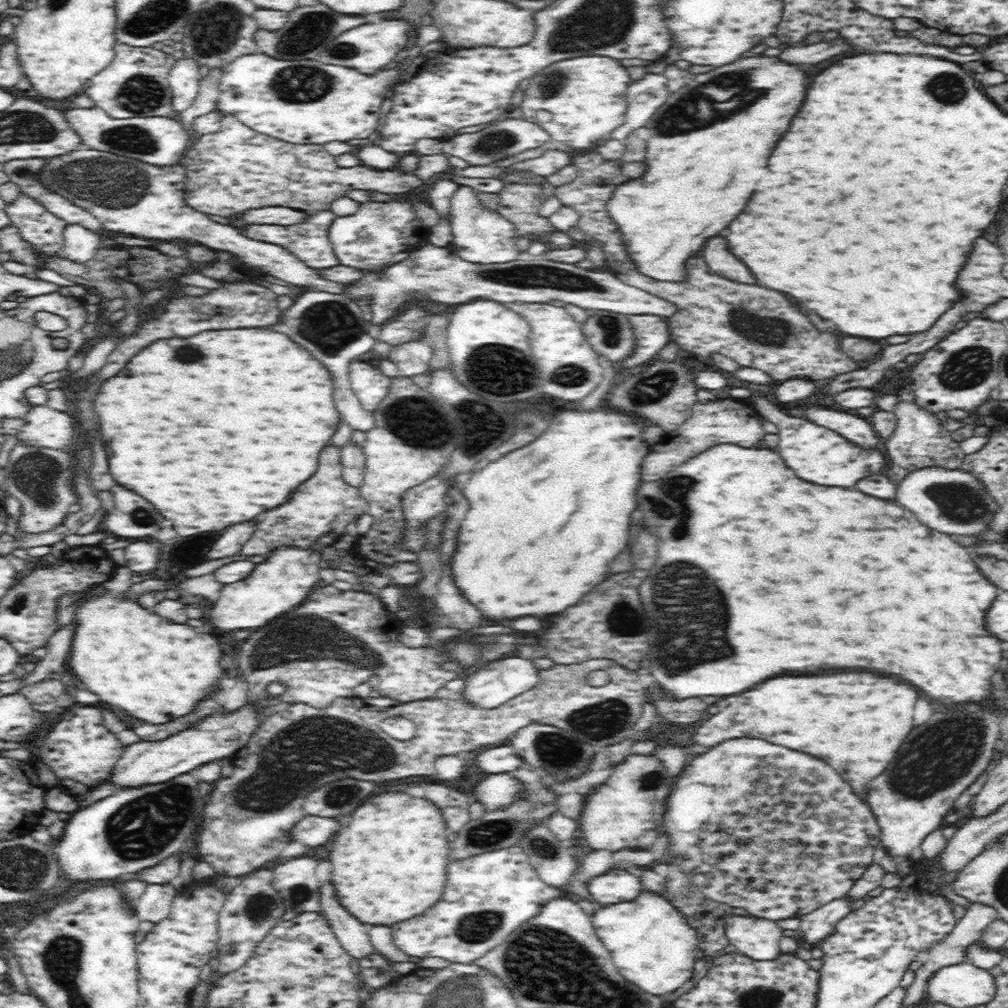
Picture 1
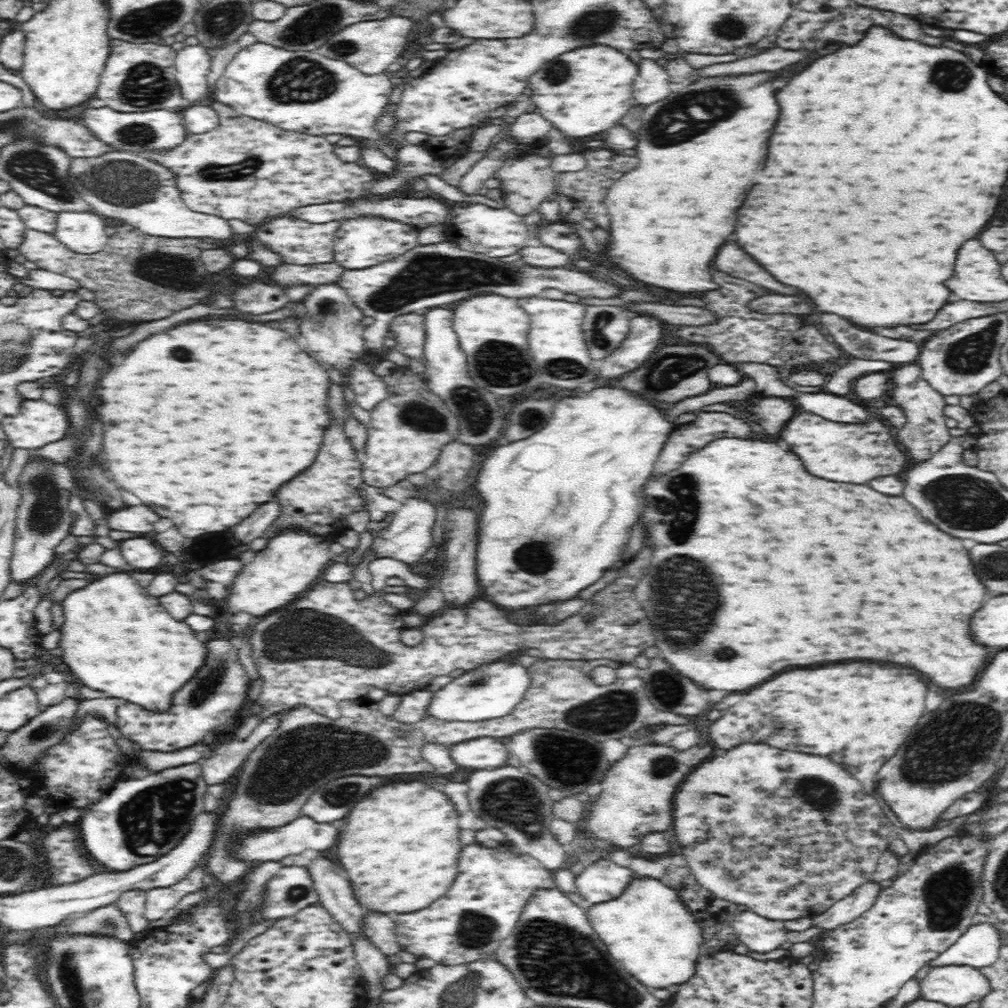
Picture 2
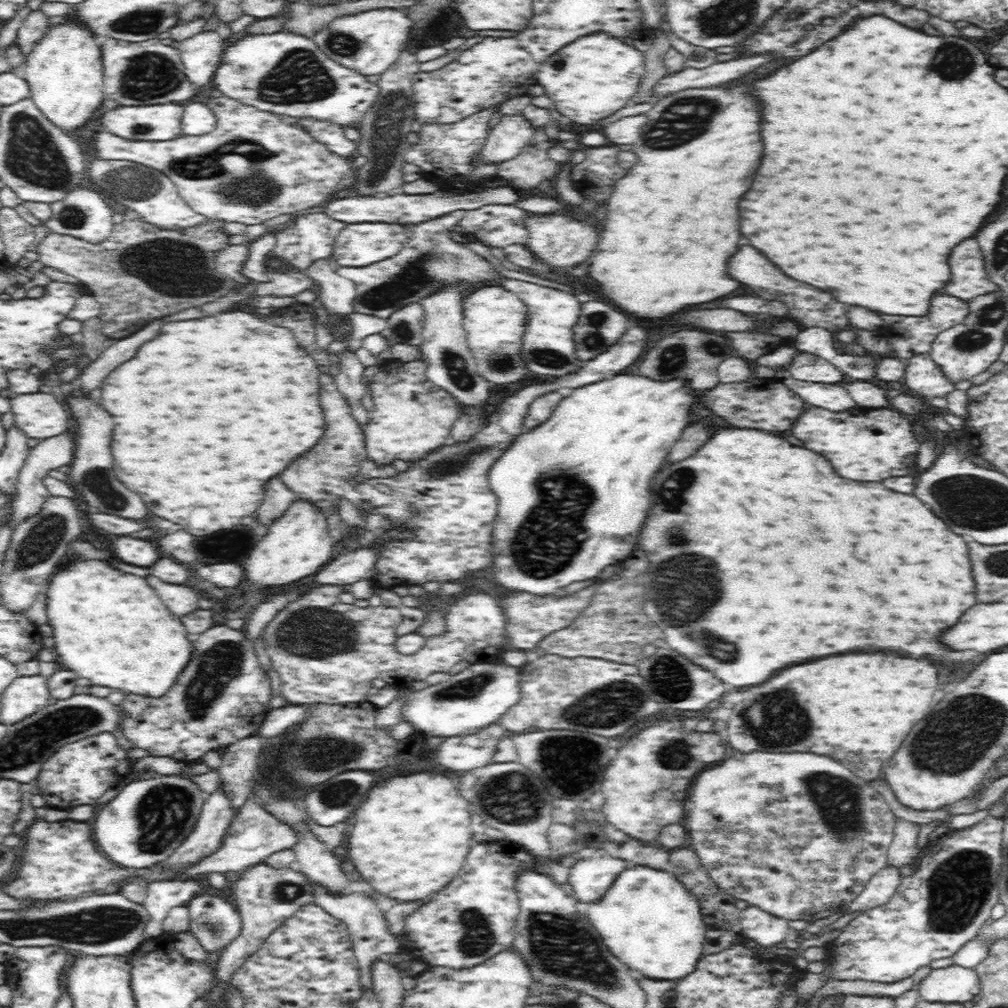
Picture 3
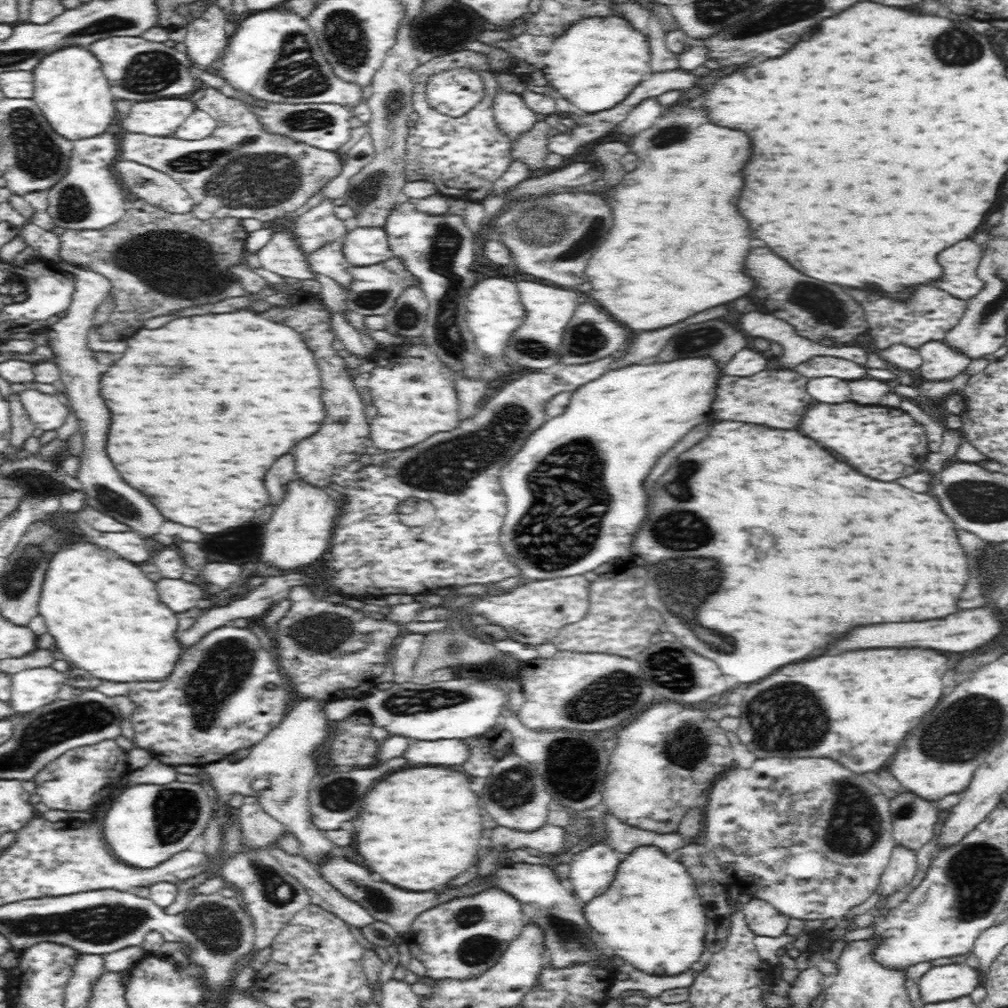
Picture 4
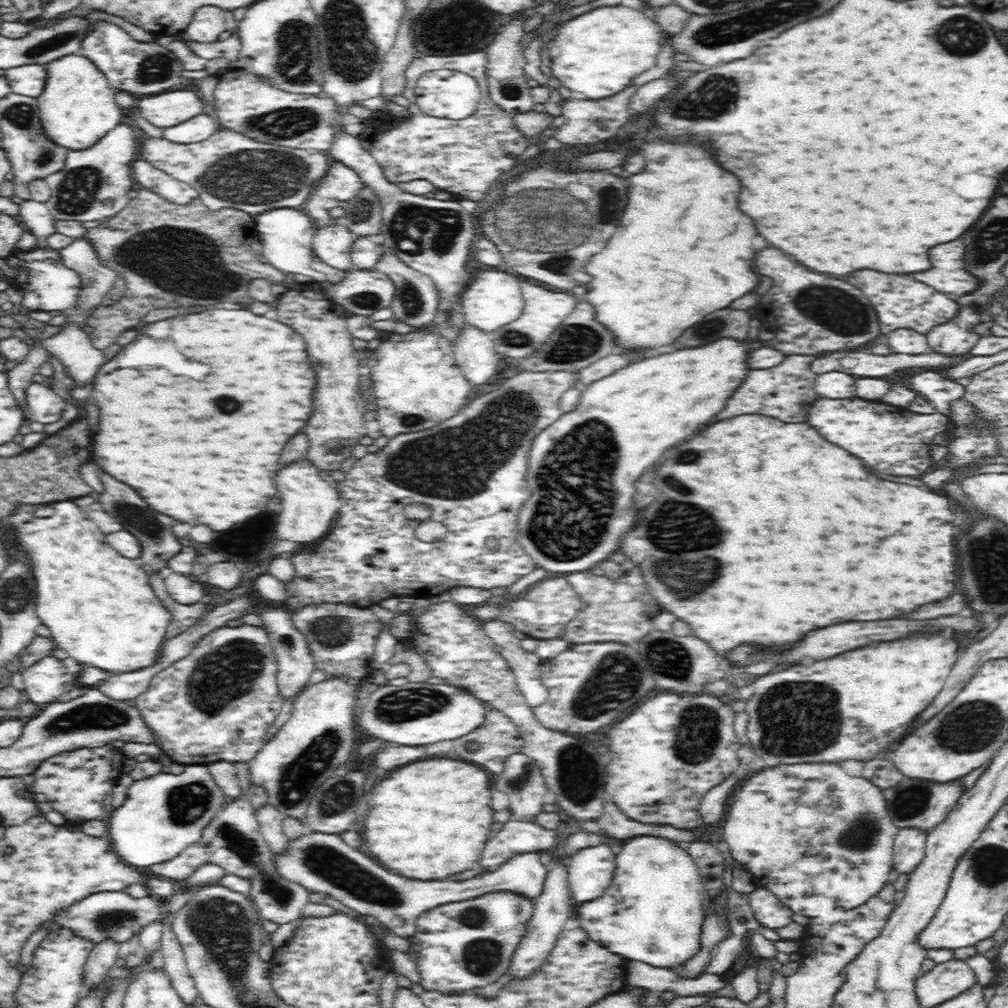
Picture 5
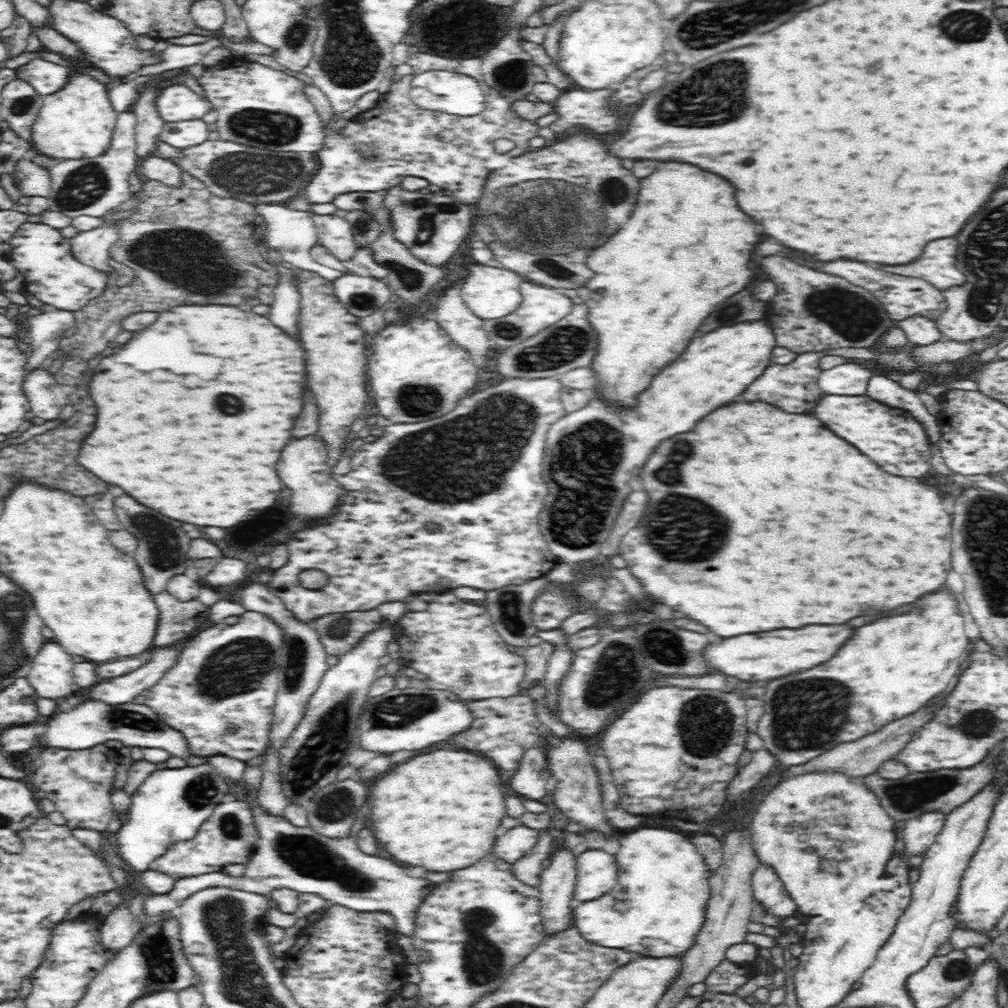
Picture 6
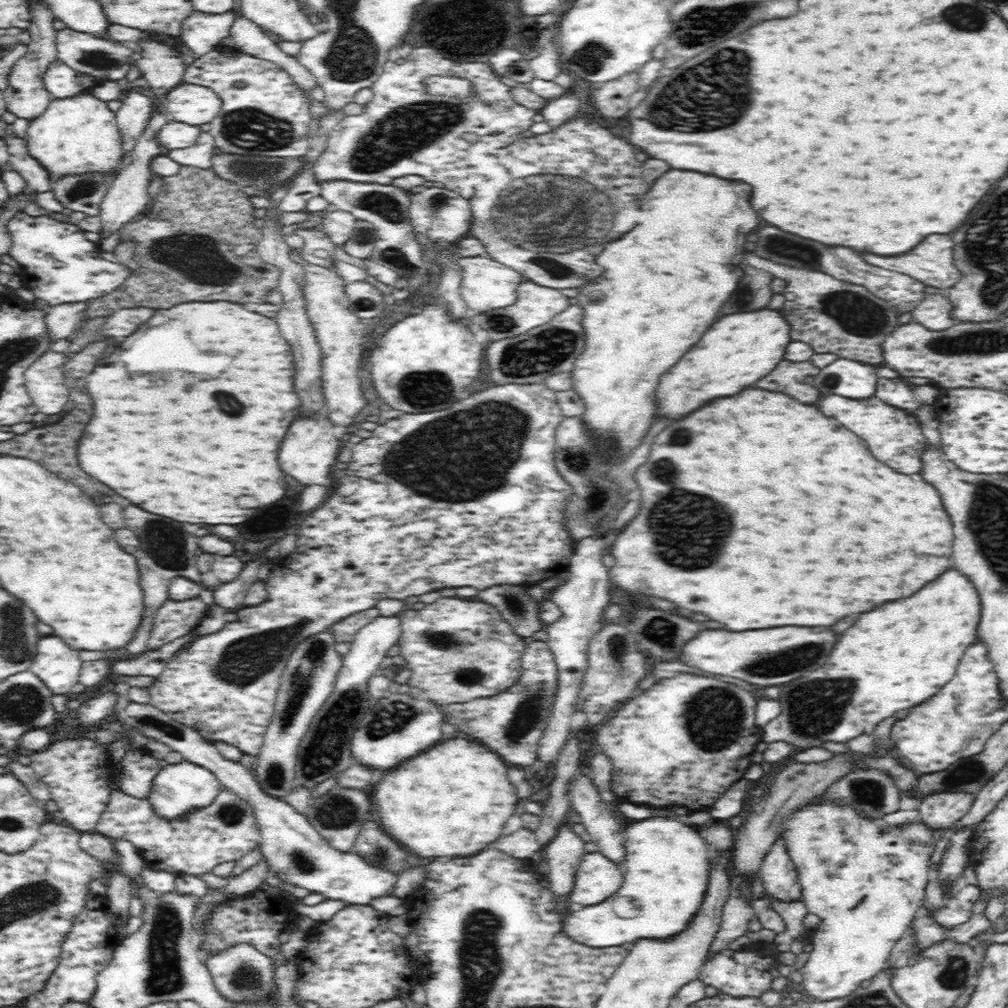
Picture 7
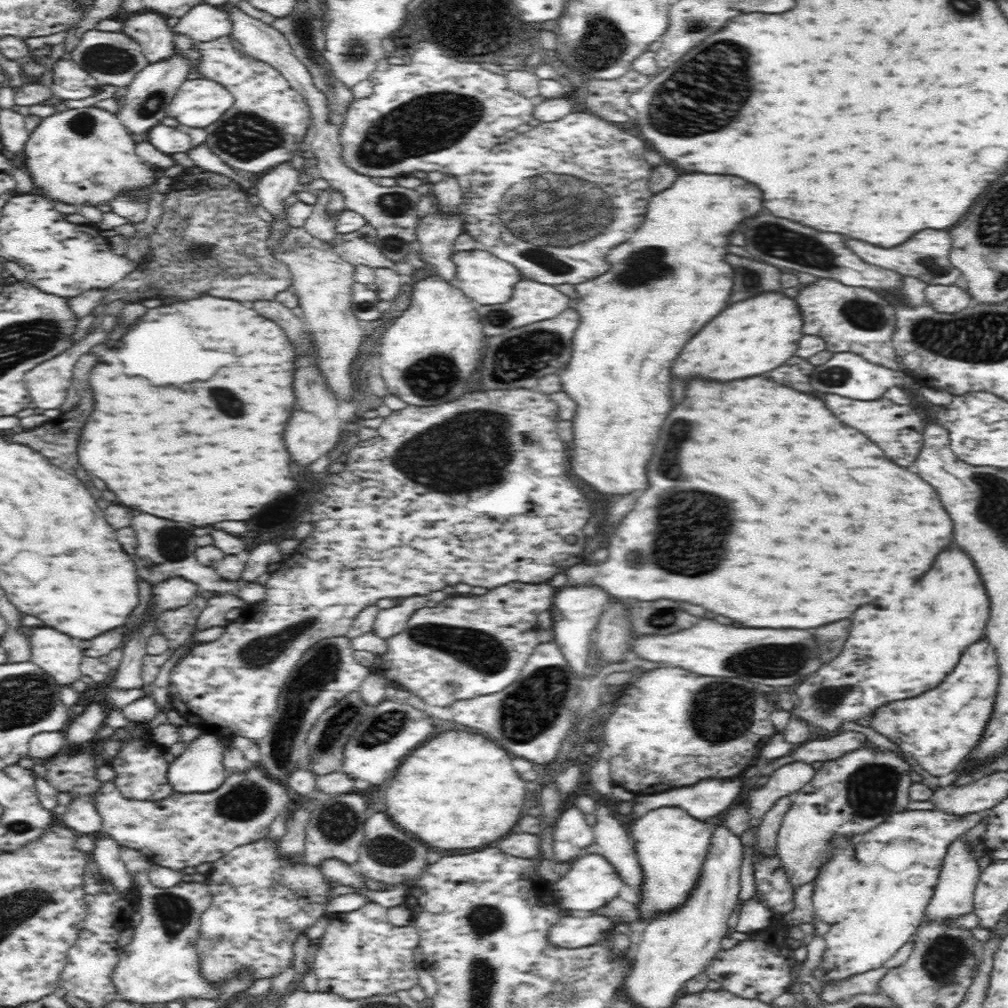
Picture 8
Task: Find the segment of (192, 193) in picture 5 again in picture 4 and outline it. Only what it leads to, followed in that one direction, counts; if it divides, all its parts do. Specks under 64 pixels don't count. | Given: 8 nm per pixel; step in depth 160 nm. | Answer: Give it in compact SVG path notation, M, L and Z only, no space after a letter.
M116 158L109 164L110 173L116 177L116 184L123 188L124 196L134 196L138 200L143 200L149 206L161 208L167 214L188 214L192 210L192 199L189 194L176 183L170 176L153 170L153 168L138 164L129 160Z

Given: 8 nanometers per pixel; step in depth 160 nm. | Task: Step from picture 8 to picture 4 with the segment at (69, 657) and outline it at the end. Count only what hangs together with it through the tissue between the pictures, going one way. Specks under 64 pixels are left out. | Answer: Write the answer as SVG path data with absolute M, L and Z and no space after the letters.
M51 667L26 669L11 674L11 693L7 702L14 712L13 719L23 716L24 714L32 714L39 708L52 704L58 700L58 692L65 684L65 675L62 672L56 672Z

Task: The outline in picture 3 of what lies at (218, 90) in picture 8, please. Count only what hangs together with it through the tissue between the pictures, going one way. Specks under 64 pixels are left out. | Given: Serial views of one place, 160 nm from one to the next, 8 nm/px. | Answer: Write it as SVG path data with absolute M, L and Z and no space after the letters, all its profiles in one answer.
M180 103L152 104L152 106L118 106L100 114L100 124L104 131L120 139L130 141L172 141L184 136L181 121L184 106Z

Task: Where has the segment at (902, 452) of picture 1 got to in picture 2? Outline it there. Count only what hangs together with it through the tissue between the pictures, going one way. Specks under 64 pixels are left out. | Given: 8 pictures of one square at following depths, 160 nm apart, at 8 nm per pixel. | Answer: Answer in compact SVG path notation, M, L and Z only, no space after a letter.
M916 364L904 366L894 374L894 392L892 392L892 402L902 410L905 416L905 423L902 428L895 430L894 438L898 438L900 446L904 452L910 456L912 464L920 464L930 460L936 452L940 452L948 442L950 442L950 428L944 423L944 396L932 390L924 378L920 378L920 368Z

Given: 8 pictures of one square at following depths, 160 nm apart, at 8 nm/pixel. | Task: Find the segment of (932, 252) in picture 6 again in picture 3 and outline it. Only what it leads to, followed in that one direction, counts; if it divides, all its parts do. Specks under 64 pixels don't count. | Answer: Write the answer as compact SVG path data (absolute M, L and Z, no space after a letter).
M974 238L960 242L952 252L952 278L944 292L970 301L998 290L998 284L988 282L988 271L978 242Z

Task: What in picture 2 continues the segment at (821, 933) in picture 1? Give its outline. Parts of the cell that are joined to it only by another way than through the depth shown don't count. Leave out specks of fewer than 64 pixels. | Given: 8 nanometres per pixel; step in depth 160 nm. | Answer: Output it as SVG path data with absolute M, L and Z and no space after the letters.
M866 882L848 896L834 901L824 912L811 916L812 926L818 930L834 930L842 924L850 922L868 910L880 892L880 884Z

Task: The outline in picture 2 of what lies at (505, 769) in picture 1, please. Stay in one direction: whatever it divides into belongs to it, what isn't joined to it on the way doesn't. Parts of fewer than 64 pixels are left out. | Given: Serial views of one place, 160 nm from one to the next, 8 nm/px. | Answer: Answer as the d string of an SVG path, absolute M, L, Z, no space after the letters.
M476 738L450 747L452 759L460 766L484 770L508 765L511 752L498 738Z

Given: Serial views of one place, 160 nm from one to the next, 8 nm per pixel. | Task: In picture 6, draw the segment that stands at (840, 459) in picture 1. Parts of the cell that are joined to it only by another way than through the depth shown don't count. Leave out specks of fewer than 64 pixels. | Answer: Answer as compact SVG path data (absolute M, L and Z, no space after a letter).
M824 396L814 406L814 418L818 418L834 436L852 444L860 454L870 456L870 460L888 474L912 478L924 476L924 480L935 476L926 428L907 410L880 404L870 400L869 396Z

